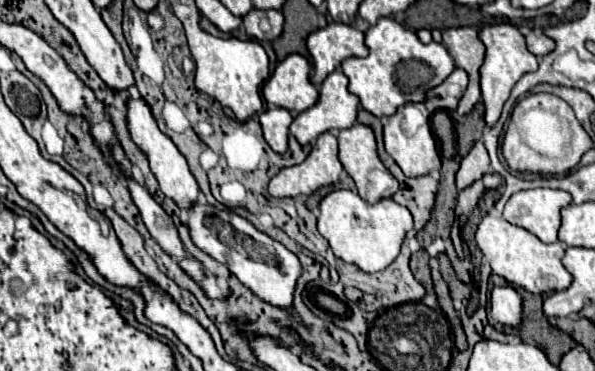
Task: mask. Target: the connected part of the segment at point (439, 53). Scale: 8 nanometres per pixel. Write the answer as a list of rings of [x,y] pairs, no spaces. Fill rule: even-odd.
[[[381,18],[375,26],[371,26],[365,34],[365,46],[369,48],[369,56],[349,58],[341,64],[341,68],[349,78],[349,92],[355,94],[361,106],[377,118],[393,116],[393,112],[397,112],[403,104],[427,100],[427,90],[441,84],[441,80],[445,80],[455,68],[453,58],[445,48],[437,42],[421,44],[413,30],[407,30],[393,18]],[[421,58],[427,58],[427,64],[423,64]]]

